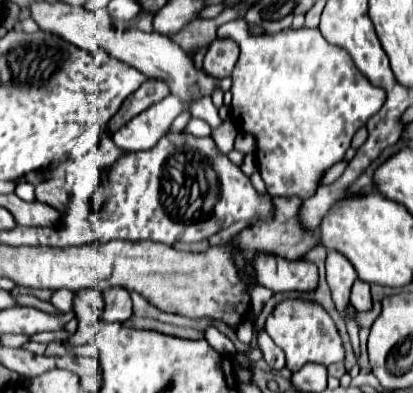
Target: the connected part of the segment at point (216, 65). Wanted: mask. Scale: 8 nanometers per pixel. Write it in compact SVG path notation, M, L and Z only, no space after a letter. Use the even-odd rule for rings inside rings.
M216 39L204 55L204 71L212 77L230 77L238 61L238 45L228 39Z

